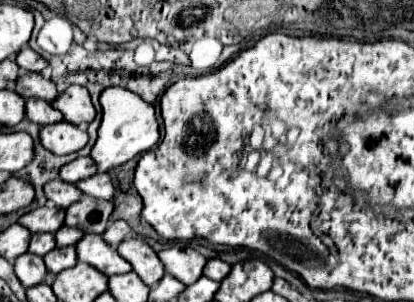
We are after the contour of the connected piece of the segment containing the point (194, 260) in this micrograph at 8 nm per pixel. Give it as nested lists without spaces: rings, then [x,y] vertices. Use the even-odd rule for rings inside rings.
[[[172,246],[172,248],[160,250],[158,258],[162,260],[164,270],[186,286],[194,284],[202,276],[202,268],[206,264],[206,258],[192,248]]]

